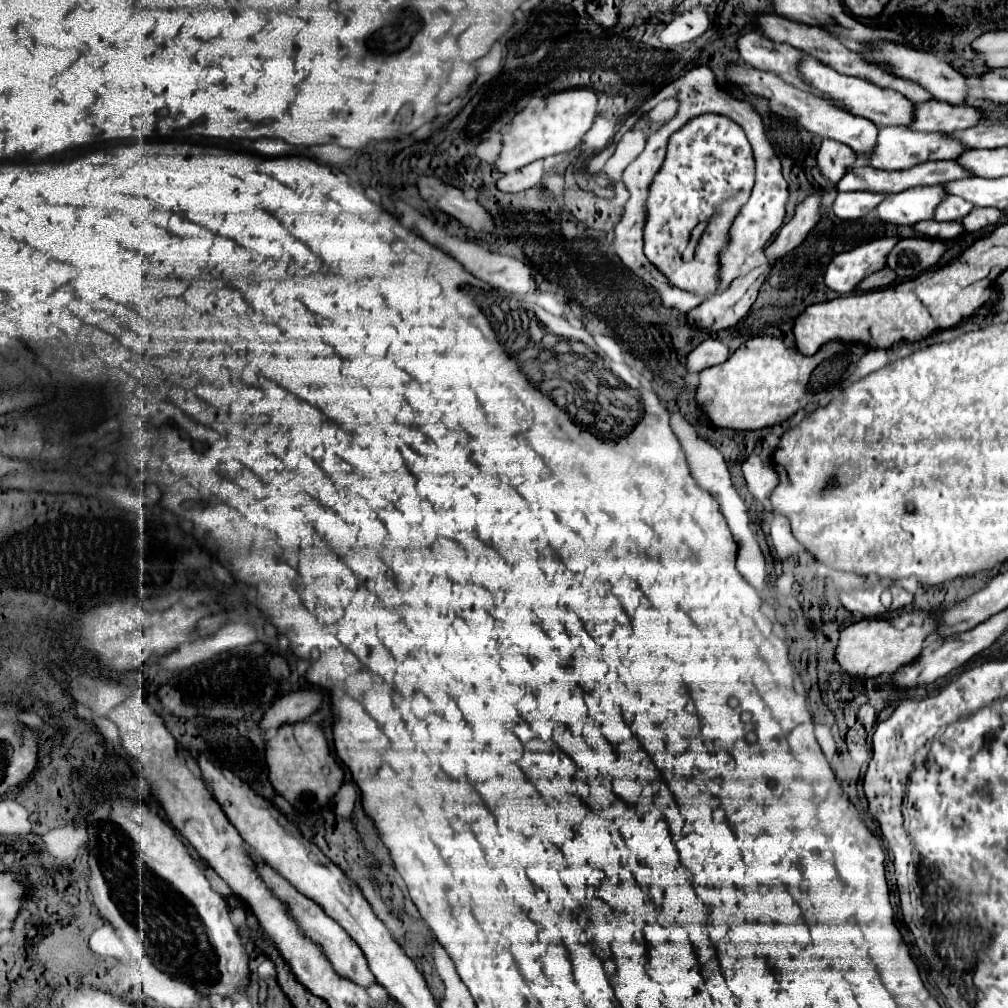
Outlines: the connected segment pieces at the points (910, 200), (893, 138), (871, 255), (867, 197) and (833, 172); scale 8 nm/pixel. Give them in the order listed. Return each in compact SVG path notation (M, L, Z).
M946 184L908 188L900 194L888 196L876 210L878 218L892 224L914 226L922 220L932 220L934 210L948 198Z
M890 126L880 130L878 144L870 156L870 166L884 168L884 170L906 170L928 160L958 158L966 150L968 146L964 146L958 138L952 138L950 134L944 134L944 132L916 132L906 126Z
M898 236L878 238L850 252L842 252L834 256L824 274L826 286L836 290L838 294L854 292L866 276L886 266L886 256L892 252L892 248L898 242L900 242Z
M840 192L836 202L834 202L834 214L842 220L856 220L866 216L870 210L874 210L886 194L876 194L876 192Z
M824 140L818 152L818 166L820 172L836 184L854 166L856 158L858 154L850 146L844 146L836 140Z

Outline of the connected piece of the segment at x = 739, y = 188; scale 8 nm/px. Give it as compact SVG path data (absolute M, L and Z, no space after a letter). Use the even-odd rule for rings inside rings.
M702 114L690 120L684 128L672 134L668 142L666 160L650 186L650 194L646 200L648 218L646 218L646 228L644 228L646 258L658 270L662 270L662 274L676 288L692 292L692 294L700 294L702 300L714 296L720 286L720 258L718 256L722 248L726 248L730 242L730 234L728 234L730 226L734 218L738 216L740 208L748 202L752 186L754 186L754 154L744 130L736 122L732 122L728 116L720 116L720 114ZM704 220L708 220L708 226L696 246L696 254L692 260L684 260L684 250L692 236L692 230Z

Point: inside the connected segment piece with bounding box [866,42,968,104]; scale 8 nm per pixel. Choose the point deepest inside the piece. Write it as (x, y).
(945, 83)

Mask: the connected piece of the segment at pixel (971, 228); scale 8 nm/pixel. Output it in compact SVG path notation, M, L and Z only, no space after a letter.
M974 208L966 218L962 218L962 224L964 224L966 232L978 232L986 226L1000 224L1004 216L1006 216L1006 212L996 210L996 208Z

